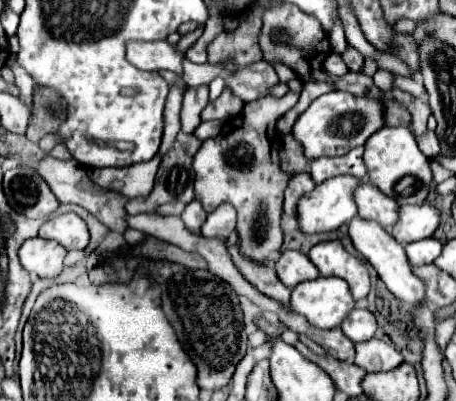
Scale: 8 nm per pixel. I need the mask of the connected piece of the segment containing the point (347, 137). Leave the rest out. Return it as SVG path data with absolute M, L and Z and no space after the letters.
M335 90L319 96L311 106L297 118L293 136L303 144L307 160L321 156L343 156L355 146L363 146L369 136L385 126L385 106L379 98L355 96L345 90Z

